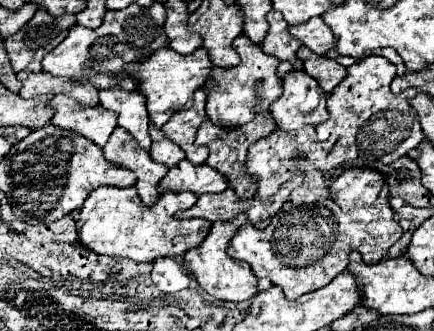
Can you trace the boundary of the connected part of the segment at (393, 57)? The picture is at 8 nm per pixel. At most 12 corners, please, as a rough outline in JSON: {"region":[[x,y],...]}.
{"region":[[390,47],[375,50],[397,68],[397,75],[406,73],[406,66],[399,54]]}

